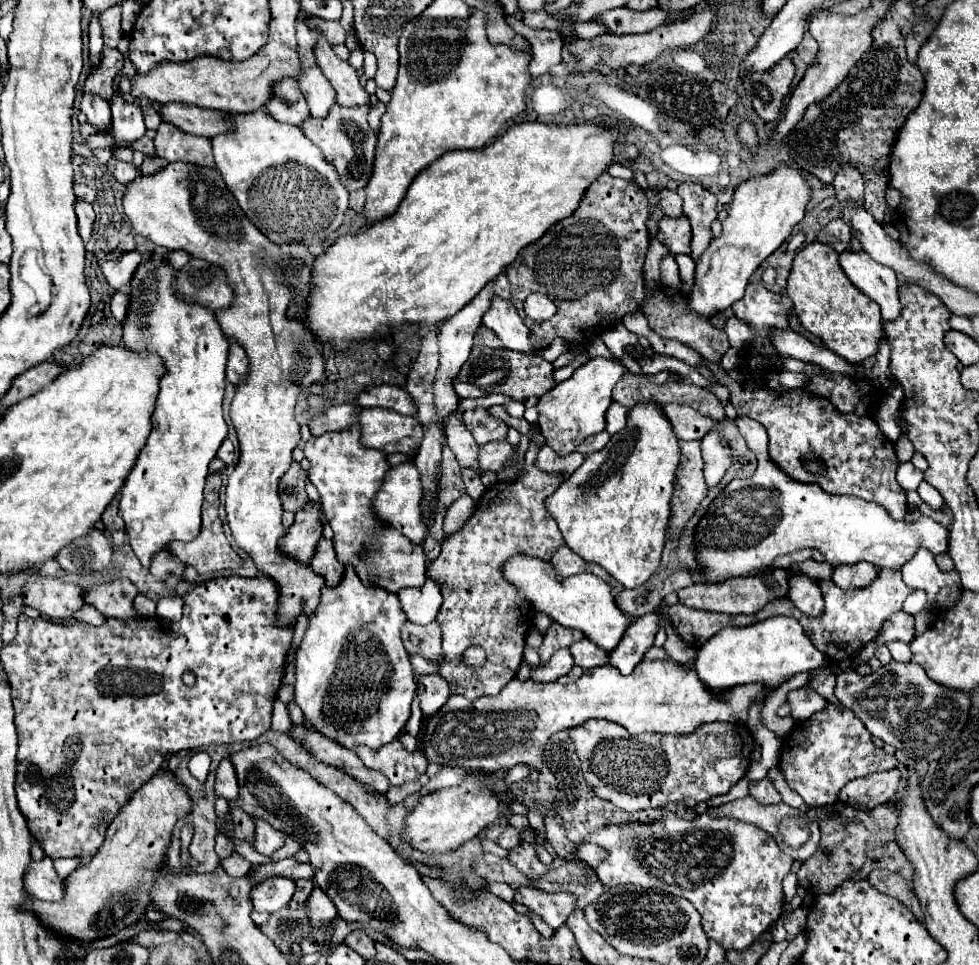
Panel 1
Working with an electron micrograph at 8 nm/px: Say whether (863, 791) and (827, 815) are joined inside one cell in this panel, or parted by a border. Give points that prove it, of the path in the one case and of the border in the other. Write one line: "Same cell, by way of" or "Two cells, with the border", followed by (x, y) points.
Two cells, with the border (839, 799), (843, 803), (849, 804), (851, 807), (861, 808), (863, 811), (870, 811), (872, 808), (877, 808), (879, 805), (885, 804), (889, 801)

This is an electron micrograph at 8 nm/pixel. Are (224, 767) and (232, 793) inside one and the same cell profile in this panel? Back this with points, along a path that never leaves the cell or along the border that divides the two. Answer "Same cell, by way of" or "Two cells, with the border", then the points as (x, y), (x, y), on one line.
Same cell, by way of (232, 780)

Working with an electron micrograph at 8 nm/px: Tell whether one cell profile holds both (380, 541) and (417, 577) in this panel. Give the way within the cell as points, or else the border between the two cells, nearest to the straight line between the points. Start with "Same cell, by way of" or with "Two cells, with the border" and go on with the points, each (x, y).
Same cell, by way of (394, 557), (415, 563)

